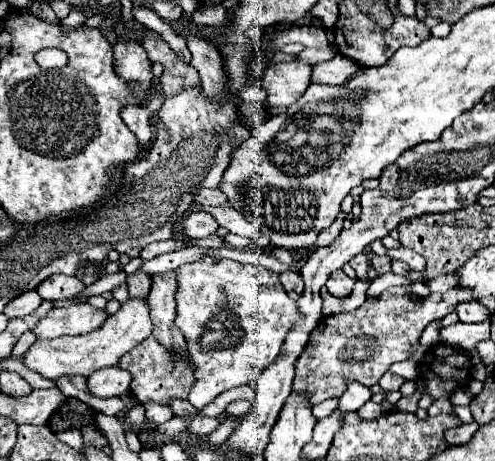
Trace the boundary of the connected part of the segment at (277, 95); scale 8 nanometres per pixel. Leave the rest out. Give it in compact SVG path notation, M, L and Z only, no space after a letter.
M279 62L263 72L261 86L267 92L267 102L271 106L291 106L295 104L309 86L311 66L299 62Z

